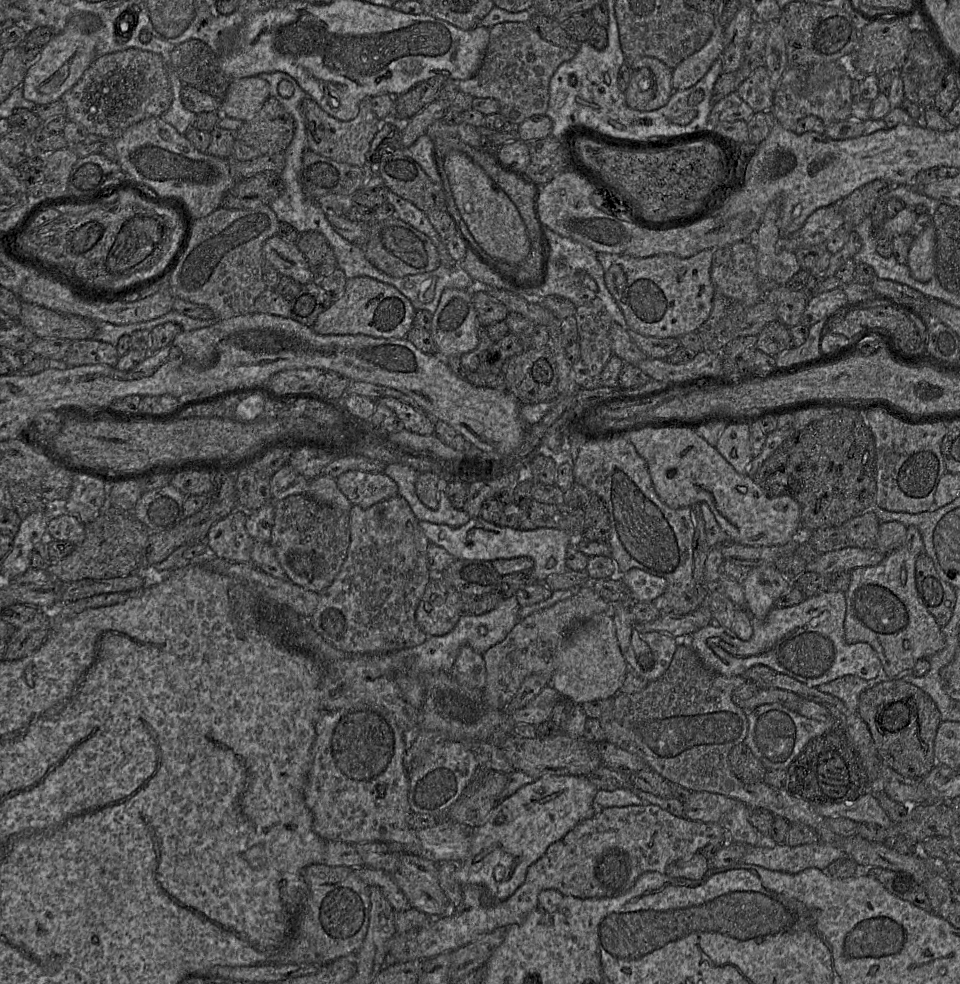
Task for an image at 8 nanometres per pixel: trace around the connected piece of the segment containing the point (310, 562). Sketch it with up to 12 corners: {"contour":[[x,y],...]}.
{"contour":[[307,495],[273,502],[286,581],[321,593],[345,560],[348,512]]}

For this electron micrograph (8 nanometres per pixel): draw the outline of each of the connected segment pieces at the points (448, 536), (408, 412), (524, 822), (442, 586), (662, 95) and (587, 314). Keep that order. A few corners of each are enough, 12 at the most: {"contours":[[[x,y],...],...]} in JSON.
{"contours":[[[481,517],[453,528],[418,522],[455,559],[530,557],[537,581],[564,573],[568,532]],[[391,397],[375,403],[389,408],[405,430],[434,434],[434,421],[417,407]],[[545,775],[474,828],[460,885],[508,899],[595,814],[587,777]],[[432,576],[415,612],[427,636],[449,633],[463,596]],[[648,56],[627,62],[627,105],[664,107],[672,69]],[[598,297],[576,307],[580,389],[602,387],[614,321]]]}

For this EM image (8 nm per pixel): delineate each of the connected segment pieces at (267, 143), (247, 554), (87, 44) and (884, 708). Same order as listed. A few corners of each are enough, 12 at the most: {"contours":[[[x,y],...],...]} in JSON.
{"contours":[[[269,96],[235,140],[262,155],[284,152],[295,123]],[[236,509],[209,529],[214,556],[251,562],[247,514]],[[72,16],[28,69],[23,96],[60,100],[96,59],[101,20]],[[901,678],[859,695],[857,714],[882,762],[921,779],[942,719]]]}

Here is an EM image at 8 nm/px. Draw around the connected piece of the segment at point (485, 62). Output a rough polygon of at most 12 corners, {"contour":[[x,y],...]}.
{"contour":[[528,22],[489,28],[481,66],[446,80],[492,98],[510,125],[545,115],[576,51]]}

